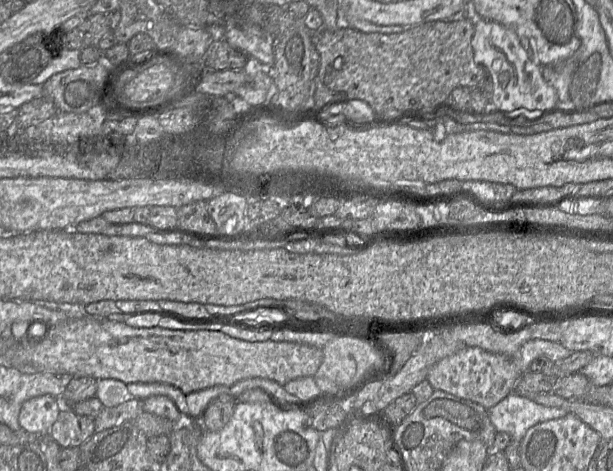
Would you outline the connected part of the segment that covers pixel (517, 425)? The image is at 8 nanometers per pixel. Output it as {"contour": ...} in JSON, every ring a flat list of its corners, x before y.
{"contour":[[512,392,488,409,488,414,497,432,505,432,512,440,521,441,529,428,545,421,562,418,568,415,568,412,556,407,543,406,531,398]]}

